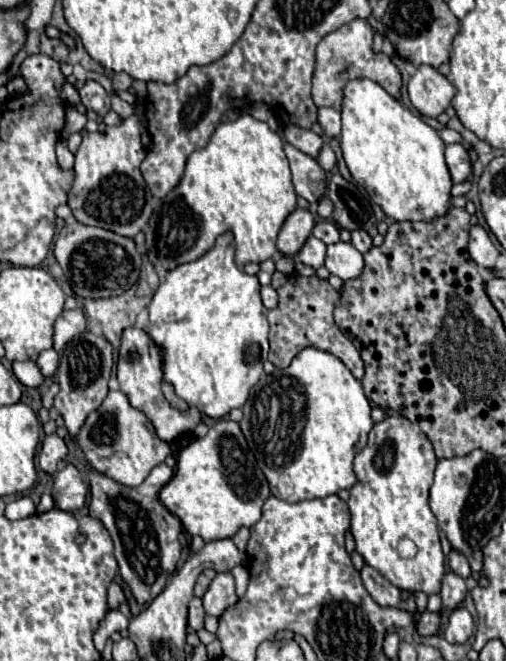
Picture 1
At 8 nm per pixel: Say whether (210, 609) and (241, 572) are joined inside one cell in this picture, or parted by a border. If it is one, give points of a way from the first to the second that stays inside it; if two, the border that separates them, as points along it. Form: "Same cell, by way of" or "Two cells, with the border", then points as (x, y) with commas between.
Two cells, with the border (231, 572), (231, 575), (233, 575), (235, 580), (236, 594), (238, 595), (238, 598)

